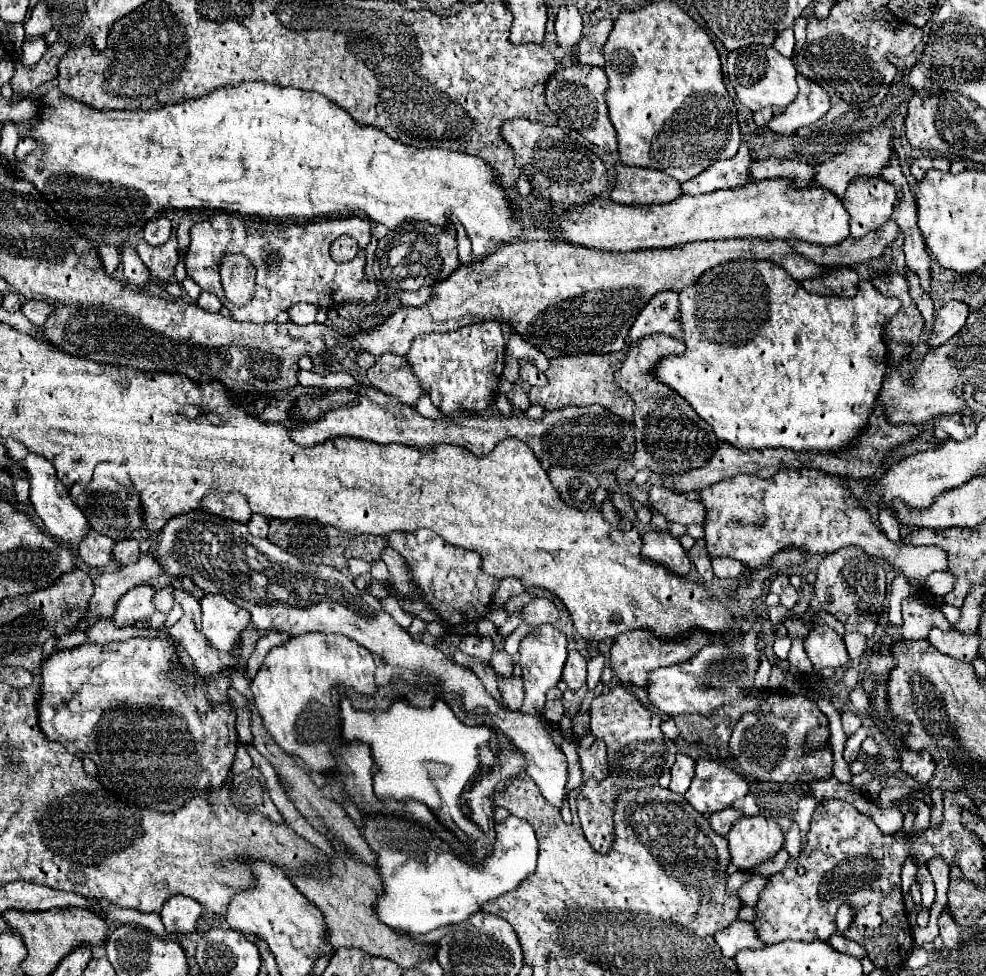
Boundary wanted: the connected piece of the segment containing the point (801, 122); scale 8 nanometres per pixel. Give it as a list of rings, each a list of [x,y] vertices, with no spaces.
[[[797,74],[796,81],[800,89],[798,97],[780,117],[774,117],[770,123],[770,129],[780,135],[792,135],[796,129],[818,121],[830,109],[830,97],[820,85],[800,74]]]

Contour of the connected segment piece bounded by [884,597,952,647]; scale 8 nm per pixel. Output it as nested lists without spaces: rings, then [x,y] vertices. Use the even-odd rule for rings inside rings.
[[[912,597],[902,601],[902,619],[904,623],[900,627],[888,623],[884,629],[884,635],[890,637],[890,647],[896,641],[924,639],[928,635],[928,629],[932,629],[932,625],[938,625],[940,629],[952,629],[950,621],[944,617],[940,609],[928,607]]]

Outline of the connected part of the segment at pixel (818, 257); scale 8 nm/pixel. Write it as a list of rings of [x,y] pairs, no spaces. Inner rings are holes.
[[[888,221],[884,227],[870,231],[868,235],[860,239],[844,239],[838,245],[832,247],[822,247],[822,245],[812,245],[804,241],[790,241],[790,245],[804,255],[808,261],[822,265],[822,267],[840,267],[840,265],[858,265],[866,263],[870,259],[878,259],[884,249],[898,237],[900,229],[894,221]]]

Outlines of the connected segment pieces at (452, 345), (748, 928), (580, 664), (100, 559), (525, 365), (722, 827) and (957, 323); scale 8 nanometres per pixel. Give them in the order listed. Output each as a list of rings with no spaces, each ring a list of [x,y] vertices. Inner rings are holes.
[[[482,321],[466,325],[452,333],[430,333],[418,337],[410,351],[406,353],[406,361],[412,373],[418,377],[422,393],[428,395],[436,409],[444,415],[454,413],[472,413],[482,415],[486,407],[492,403],[500,375],[504,369],[504,337],[498,321]]]
[[[734,921],[726,929],[718,931],[716,933],[716,943],[720,945],[720,951],[726,957],[734,957],[742,949],[764,947],[764,943],[760,943],[760,939],[756,937],[756,931],[754,931],[752,923],[744,923],[744,921]]]
[[[578,651],[568,653],[568,659],[562,671],[562,681],[572,691],[578,691],[586,683],[586,657],[584,655],[580,655]]]
[[[92,529],[84,537],[84,543],[78,545],[78,555],[90,567],[112,567],[116,565],[116,559],[112,557],[112,545],[114,545],[112,539]]]
[[[520,361],[520,377],[528,383],[528,385],[536,385],[536,387],[544,387],[546,385],[546,375],[542,371],[538,371],[532,363],[528,361]]]
[[[724,809],[724,811],[718,811],[718,813],[712,813],[708,819],[710,819],[710,825],[712,825],[712,829],[718,833],[718,835],[728,835],[728,831],[730,831],[730,827],[740,819],[740,817],[744,817],[738,809]]]
[[[948,301],[944,307],[938,309],[936,319],[934,319],[934,329],[928,339],[930,347],[938,347],[952,339],[966,323],[968,319],[968,305],[960,301]]]

